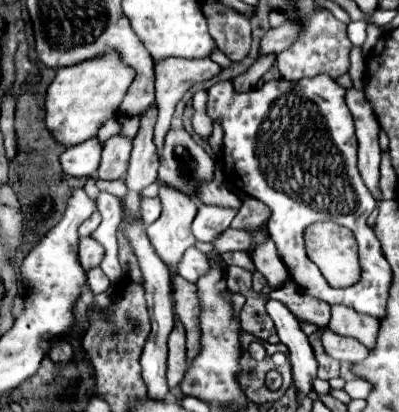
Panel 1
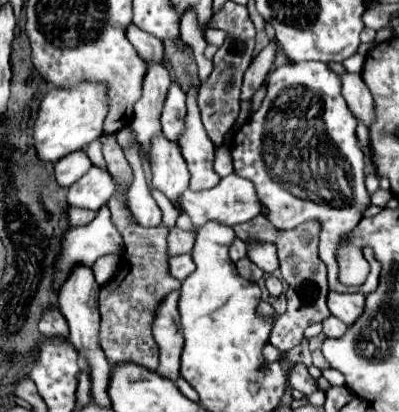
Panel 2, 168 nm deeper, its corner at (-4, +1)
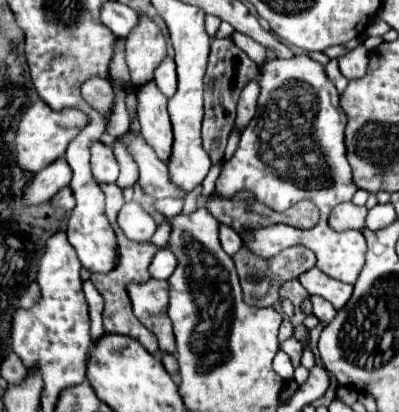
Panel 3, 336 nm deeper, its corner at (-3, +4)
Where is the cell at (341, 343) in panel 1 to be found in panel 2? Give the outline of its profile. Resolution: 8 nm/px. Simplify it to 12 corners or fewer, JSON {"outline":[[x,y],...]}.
{"outline":[[337,317],[323,319],[327,337],[341,337],[347,329]]}

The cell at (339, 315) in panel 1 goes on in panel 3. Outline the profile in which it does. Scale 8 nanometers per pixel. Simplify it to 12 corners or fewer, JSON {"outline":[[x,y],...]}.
{"outline":[[318,268],[302,274],[308,294],[326,298],[336,310],[354,290]]}

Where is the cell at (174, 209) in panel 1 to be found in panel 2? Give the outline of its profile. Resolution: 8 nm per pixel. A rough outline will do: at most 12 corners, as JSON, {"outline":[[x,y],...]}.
{"outline":[[151,139],[153,187],[173,203],[189,185],[179,145]]}

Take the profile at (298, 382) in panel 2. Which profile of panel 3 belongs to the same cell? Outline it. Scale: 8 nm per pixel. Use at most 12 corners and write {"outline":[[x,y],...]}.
{"outline":[[288,338],[280,348],[290,356],[292,366],[300,366],[302,344]]}

